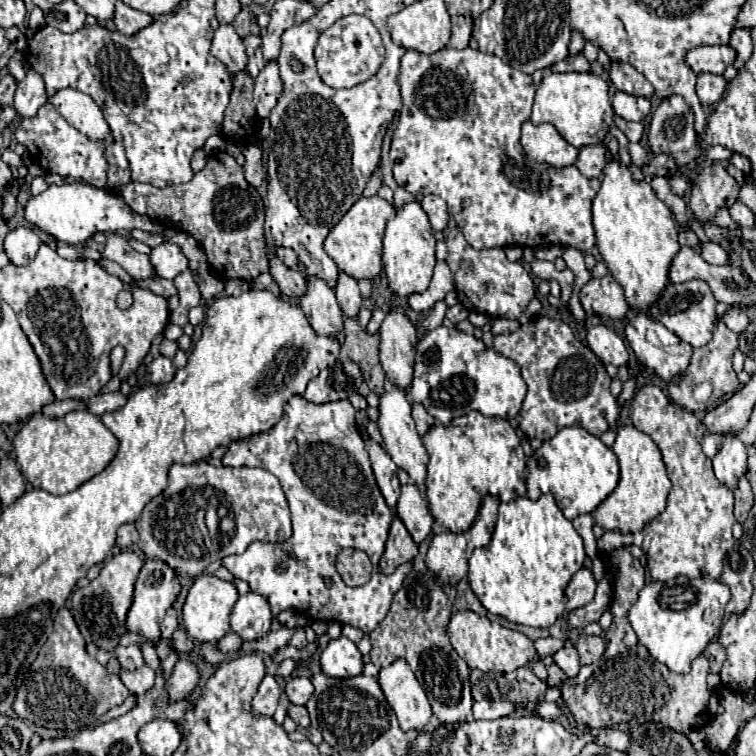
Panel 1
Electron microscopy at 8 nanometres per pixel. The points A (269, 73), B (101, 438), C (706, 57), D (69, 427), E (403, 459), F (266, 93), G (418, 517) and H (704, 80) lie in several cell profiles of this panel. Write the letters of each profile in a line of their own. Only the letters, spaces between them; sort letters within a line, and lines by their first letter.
A F
B D
C
E
G
H

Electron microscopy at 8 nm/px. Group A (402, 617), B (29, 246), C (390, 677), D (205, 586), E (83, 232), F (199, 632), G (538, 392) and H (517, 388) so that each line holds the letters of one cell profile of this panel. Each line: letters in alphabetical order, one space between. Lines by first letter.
A
B
C
D F
E
G
H

